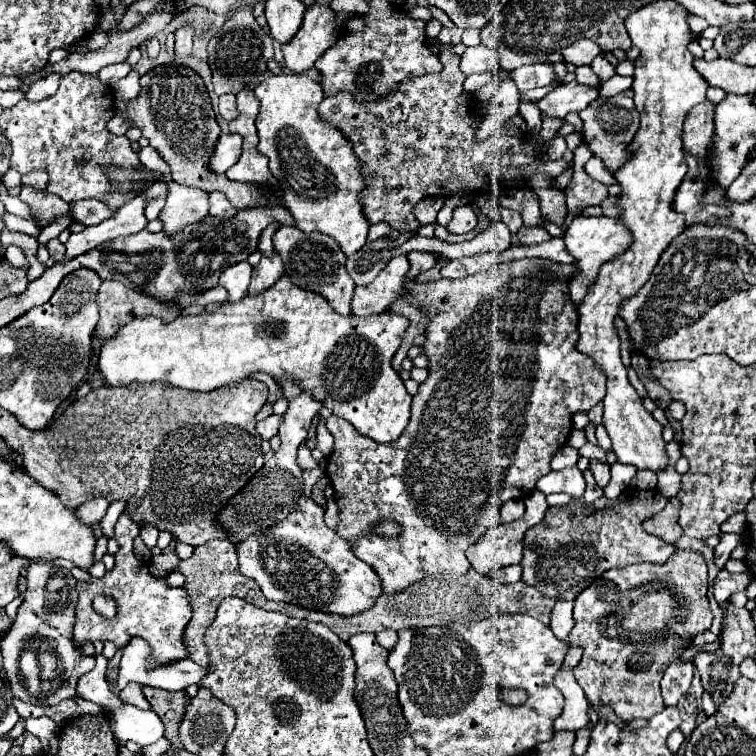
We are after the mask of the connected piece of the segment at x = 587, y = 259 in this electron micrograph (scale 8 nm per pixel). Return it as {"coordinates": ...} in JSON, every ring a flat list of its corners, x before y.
{"coordinates":[[576,216,564,232,564,244,566,244,566,250,574,256,576,274,570,278,568,288,570,288,570,300,578,308,578,304,584,300,584,296,588,292,588,286,594,282,600,266,604,262,616,258,620,252,624,252,624,248,628,248,628,244,632,244,632,236,616,218]]}

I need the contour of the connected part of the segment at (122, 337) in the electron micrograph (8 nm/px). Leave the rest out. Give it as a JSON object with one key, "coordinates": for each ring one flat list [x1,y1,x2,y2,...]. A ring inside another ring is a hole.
{"coordinates":[[282,276,264,294,246,296,240,302,224,302,214,312,204,312,200,316,180,314,172,322,162,322,160,318,134,318,132,322,118,328,114,336,104,340,98,356,98,374,104,386,130,386,130,384,172,384,176,388,210,392,222,386,238,384,254,374,268,374,278,386,284,382,296,384,300,390,314,394,334,416,340,416,354,424,354,428,380,442,394,442,410,420,410,400,402,378,392,368,390,360,402,344,402,336,410,320,402,314,374,314,374,316,340,316,332,312,328,300,320,294,296,288]]}

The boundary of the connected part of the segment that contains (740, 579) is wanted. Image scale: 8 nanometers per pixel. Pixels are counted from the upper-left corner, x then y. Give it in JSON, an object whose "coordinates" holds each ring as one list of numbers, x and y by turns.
{"coordinates":[[720,570,716,580,714,580,714,598,716,602,722,606,728,602,728,598,734,594,734,592,740,592,740,590,746,590,750,578,748,574,730,574,726,570]]}

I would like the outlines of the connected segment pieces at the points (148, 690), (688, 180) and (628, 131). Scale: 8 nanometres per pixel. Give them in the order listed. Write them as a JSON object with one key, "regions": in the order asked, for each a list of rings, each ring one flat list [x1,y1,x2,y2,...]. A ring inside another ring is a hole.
{"regions":[[[142,686,146,700,150,702,152,710,160,716,164,722,164,736,172,742,172,746,178,750,182,748,178,742,178,724,184,716,184,708,188,706,190,698,186,692,168,692,152,686]],[[686,154,686,162,688,162,688,172,674,198,674,210,682,212,686,216,686,226,692,226,692,224,698,224,698,222,704,222,710,218,718,218,718,216,728,216,730,214,728,208,700,204,700,194,702,194,704,182,698,174,696,158]],[[632,90,620,92,612,98,598,96,588,108,584,108,580,112,580,118,584,120,584,138,590,144,592,154,602,158,602,162,606,164,606,168,610,172,616,172,620,168,620,164,624,164,628,160,626,146,630,144,630,140,634,138,634,134,638,132,638,126,640,126,640,112,636,112]]]}

